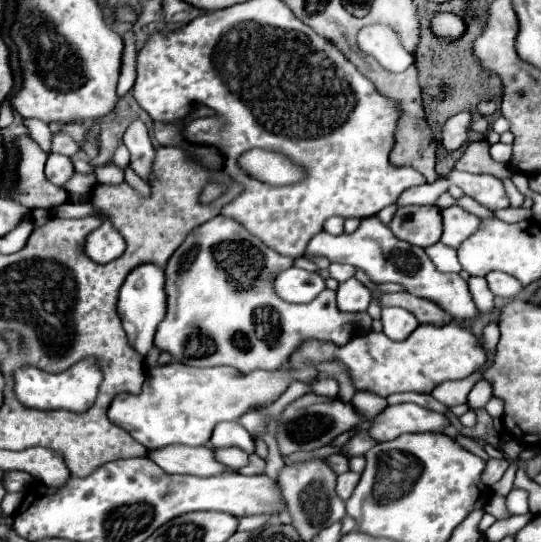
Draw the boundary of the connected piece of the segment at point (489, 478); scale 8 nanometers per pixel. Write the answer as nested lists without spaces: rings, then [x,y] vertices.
[[[488,458],[488,460],[486,460],[486,468],[484,468],[484,472],[482,472],[482,482],[484,482],[486,486],[496,484],[496,482],[504,476],[508,467],[509,462],[506,459]]]

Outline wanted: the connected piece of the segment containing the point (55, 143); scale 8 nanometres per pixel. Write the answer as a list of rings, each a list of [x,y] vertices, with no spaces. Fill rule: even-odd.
[[[56,132],[56,134],[52,136],[52,152],[64,154],[64,156],[74,156],[78,150],[80,150],[78,142],[74,142],[68,134]]]

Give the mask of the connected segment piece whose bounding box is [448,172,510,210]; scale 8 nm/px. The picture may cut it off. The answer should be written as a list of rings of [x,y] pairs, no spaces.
[[[454,172],[450,174],[450,184],[456,184],[466,196],[474,198],[482,206],[490,210],[506,208],[508,198],[502,186],[500,178],[494,178],[490,174],[468,174],[468,172]]]

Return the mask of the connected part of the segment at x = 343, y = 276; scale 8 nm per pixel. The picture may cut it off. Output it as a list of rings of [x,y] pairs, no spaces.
[[[330,264],[330,276],[338,282],[346,282],[348,278],[352,278],[356,274],[356,268],[354,266],[348,266],[348,264]]]

